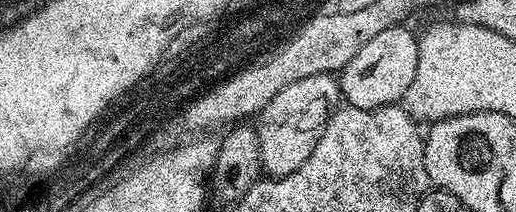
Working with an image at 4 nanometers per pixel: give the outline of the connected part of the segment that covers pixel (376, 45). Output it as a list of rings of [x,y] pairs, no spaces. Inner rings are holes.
[[[405,25],[384,28],[377,36],[372,36],[352,60],[340,72],[340,94],[349,105],[365,110],[375,110],[381,106],[401,103],[406,97],[408,86],[416,80],[418,63],[418,38]]]

